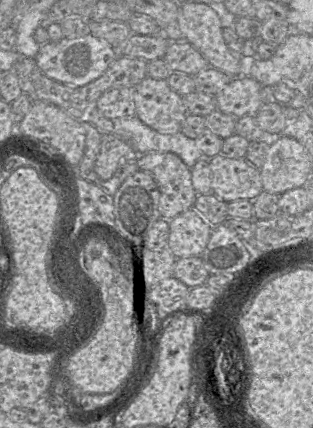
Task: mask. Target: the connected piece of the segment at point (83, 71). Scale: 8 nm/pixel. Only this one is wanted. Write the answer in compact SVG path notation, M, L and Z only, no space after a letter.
M91 34L50 41L41 45L36 56L36 64L49 78L71 86L83 86L99 78L118 58L116 48Z

